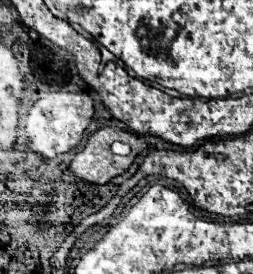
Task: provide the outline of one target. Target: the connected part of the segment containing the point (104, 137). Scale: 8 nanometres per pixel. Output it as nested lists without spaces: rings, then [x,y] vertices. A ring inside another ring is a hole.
[[[103,127],[99,129],[97,133],[93,133],[89,139],[87,139],[87,147],[77,153],[71,161],[71,171],[89,181],[89,183],[97,183],[97,185],[105,185],[109,183],[113,177],[125,173],[133,159],[147,147],[147,141],[145,137],[141,135],[135,135],[135,133],[129,133],[129,131],[117,131],[113,127]],[[113,141],[121,141],[121,143],[127,143],[131,145],[131,155],[127,157],[121,157],[121,155],[115,155],[111,151],[111,143]]]

